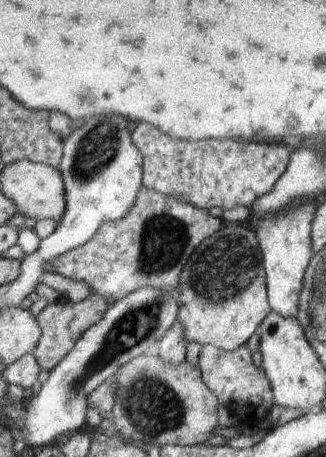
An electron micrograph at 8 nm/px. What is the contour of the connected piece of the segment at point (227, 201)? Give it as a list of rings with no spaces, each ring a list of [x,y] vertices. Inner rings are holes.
[[[139,122],[132,125],[131,137],[136,148],[141,152],[143,165],[142,185],[147,189],[155,190],[164,196],[171,196],[178,200],[194,205],[196,208],[221,207],[221,209],[233,209],[237,205],[250,205],[260,195],[269,193],[277,180],[283,175],[287,169],[290,153],[284,143],[253,142],[253,141],[235,141],[235,139],[227,139],[227,141],[217,141],[217,139],[209,139],[209,141],[185,141],[177,138],[169,137],[161,133],[154,125]]]

